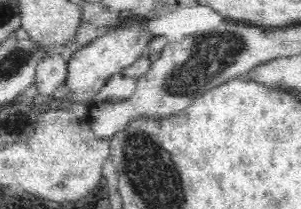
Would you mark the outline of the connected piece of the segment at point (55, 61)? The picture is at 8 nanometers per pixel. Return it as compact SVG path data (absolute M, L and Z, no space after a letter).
M60 54L46 56L36 67L35 86L40 93L40 101L47 100L68 77L68 62Z

